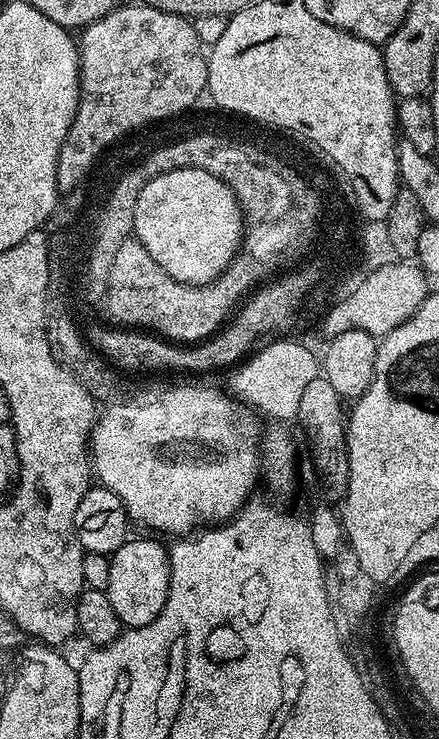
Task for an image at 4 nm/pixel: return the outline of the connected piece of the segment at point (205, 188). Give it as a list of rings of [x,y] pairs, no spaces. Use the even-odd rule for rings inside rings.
[[[178,171],[146,183],[137,200],[132,231],[170,278],[183,284],[208,286],[220,278],[239,252],[244,221],[228,184],[218,190],[209,176]]]

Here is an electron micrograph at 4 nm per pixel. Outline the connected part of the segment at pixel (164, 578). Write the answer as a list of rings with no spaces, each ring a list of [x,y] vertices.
[[[129,538],[118,551],[111,553],[109,568],[107,594],[110,606],[114,606],[114,614],[118,614],[121,625],[125,629],[130,629],[141,628],[154,622],[162,606],[166,606],[166,594],[170,586],[168,548],[156,540]]]

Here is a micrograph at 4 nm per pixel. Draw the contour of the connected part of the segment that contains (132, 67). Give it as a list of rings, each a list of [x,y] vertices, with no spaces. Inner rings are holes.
[[[138,2],[113,7],[93,24],[87,24],[78,36],[80,53],[80,97],[74,122],[66,130],[56,163],[56,191],[70,188],[84,175],[85,168],[103,146],[124,129],[141,126],[141,121],[157,117],[162,120],[185,113],[186,108],[208,87],[208,61],[196,33],[195,23],[187,16],[166,14]]]

